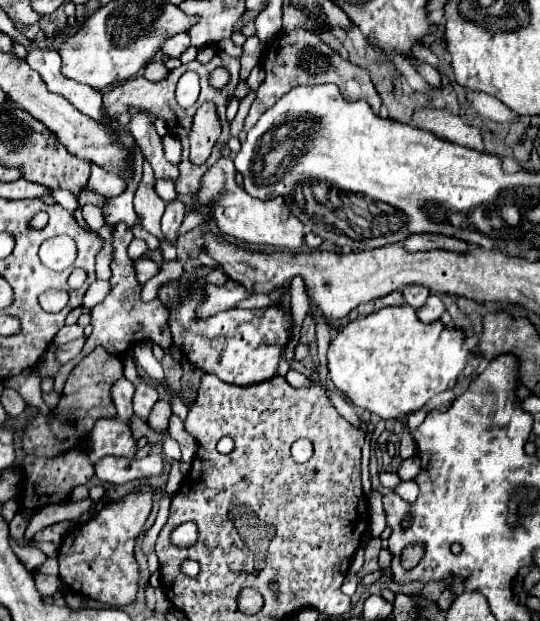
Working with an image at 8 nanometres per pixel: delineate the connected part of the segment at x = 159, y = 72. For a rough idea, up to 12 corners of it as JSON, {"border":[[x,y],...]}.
{"border":[[159,61],[149,63],[145,77],[149,81],[163,81],[169,69]]}

